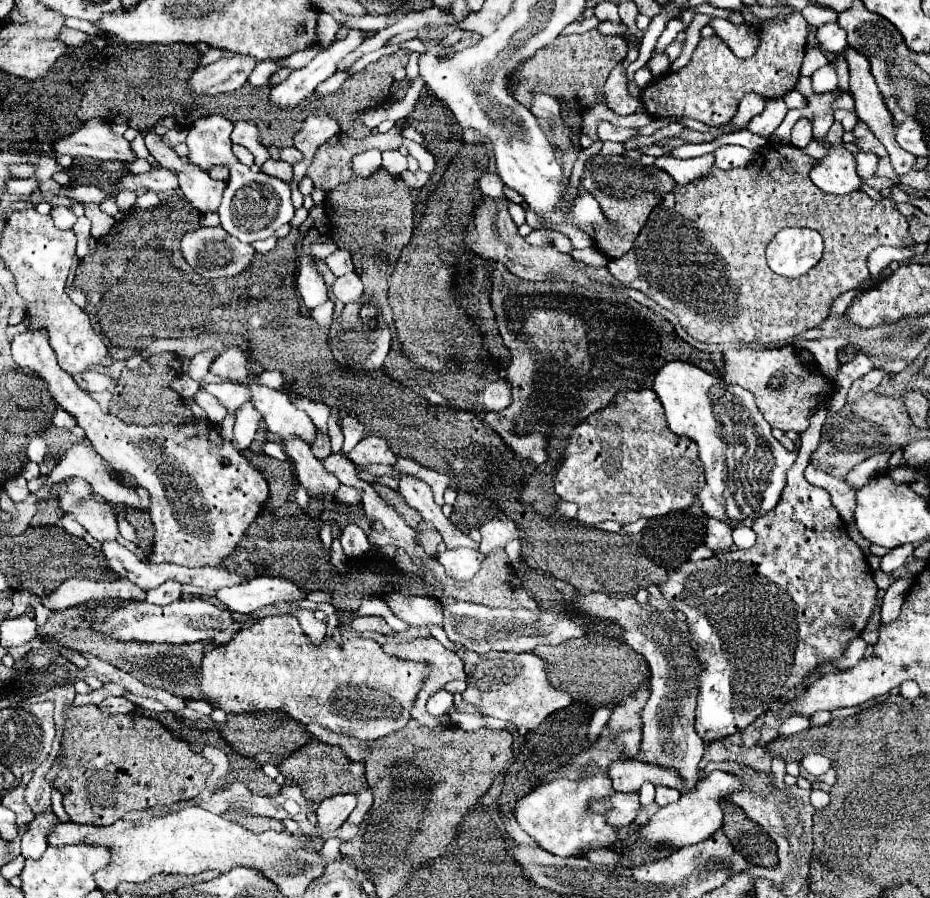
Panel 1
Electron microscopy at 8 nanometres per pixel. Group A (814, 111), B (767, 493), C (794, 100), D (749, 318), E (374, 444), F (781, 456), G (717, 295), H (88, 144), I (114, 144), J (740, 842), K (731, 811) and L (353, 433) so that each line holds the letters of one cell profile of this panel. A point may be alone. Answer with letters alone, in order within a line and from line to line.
A
B F
C
D G
E
H I
J K
L

